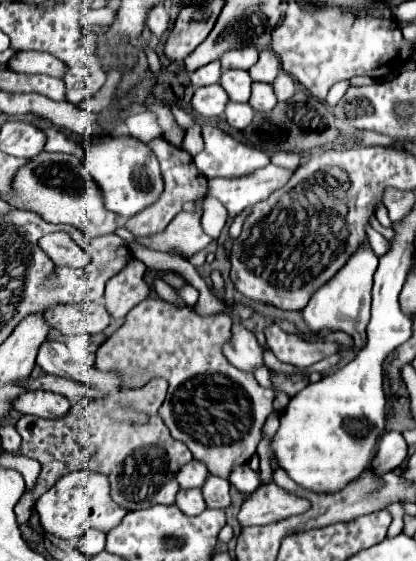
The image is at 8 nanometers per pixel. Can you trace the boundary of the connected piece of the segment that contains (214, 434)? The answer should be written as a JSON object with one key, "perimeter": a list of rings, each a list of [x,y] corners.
{"perimeter":[[[148,298],[128,312],[126,322],[118,328],[98,350],[96,368],[120,370],[128,376],[128,382],[146,382],[156,376],[168,382],[168,396],[158,410],[162,422],[166,422],[170,434],[184,442],[196,460],[204,462],[208,472],[226,478],[234,466],[246,464],[254,454],[258,440],[262,438],[262,426],[272,412],[274,392],[262,388],[254,374],[234,368],[222,354],[222,344],[230,338],[232,320],[226,314],[198,316],[192,308],[176,308],[160,298]]]}

